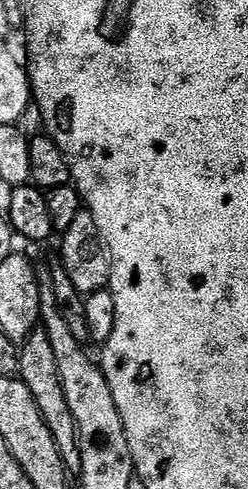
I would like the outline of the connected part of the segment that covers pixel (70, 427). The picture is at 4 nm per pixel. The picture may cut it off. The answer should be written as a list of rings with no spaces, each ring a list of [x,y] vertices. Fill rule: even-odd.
[[[41,329],[35,331],[21,344],[18,352],[18,375],[28,385],[32,397],[36,397],[36,405],[56,441],[56,449],[60,449],[60,457],[67,471],[74,473],[80,468],[80,449],[76,421],[72,417],[72,409],[68,409],[68,401],[64,397],[64,389],[60,385],[60,373],[56,369],[56,356],[52,353],[52,341],[48,341],[48,333]]]

